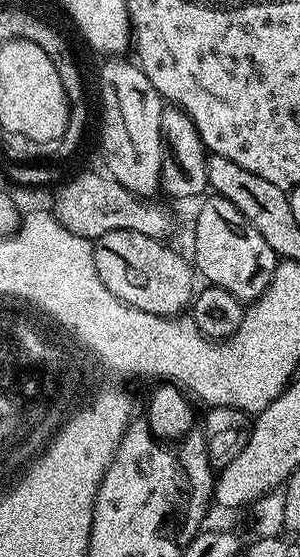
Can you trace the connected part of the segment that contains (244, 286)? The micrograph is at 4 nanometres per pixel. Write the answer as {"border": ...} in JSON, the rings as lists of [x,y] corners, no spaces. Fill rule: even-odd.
{"border":[[[217,196],[207,197],[206,200],[207,202],[199,208],[198,215],[194,218],[193,265],[201,277],[203,274],[207,278],[205,281],[209,285],[224,288],[241,303],[249,304],[266,291],[280,259],[277,254],[272,252],[272,248],[268,248],[268,240],[264,240],[264,236],[260,236],[260,232],[256,232],[256,228],[252,228],[252,224],[248,224],[248,220],[244,220],[244,212],[240,212],[240,208],[236,208],[236,204],[232,204],[232,200],[224,200]]]}

